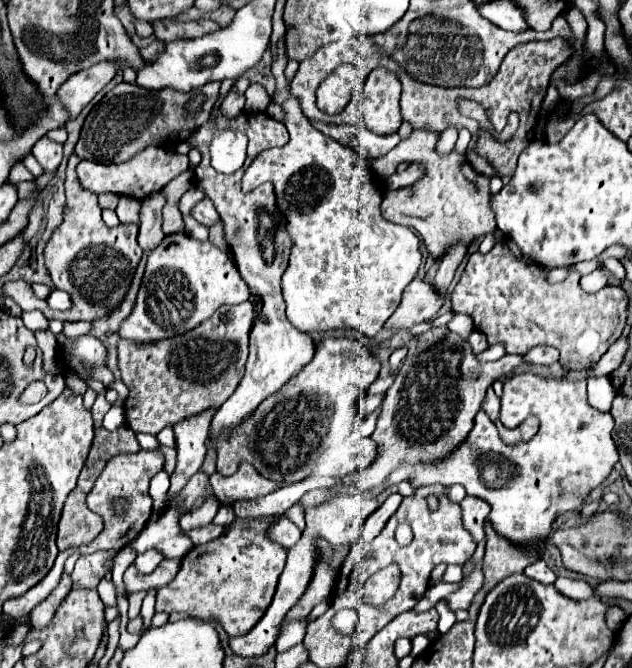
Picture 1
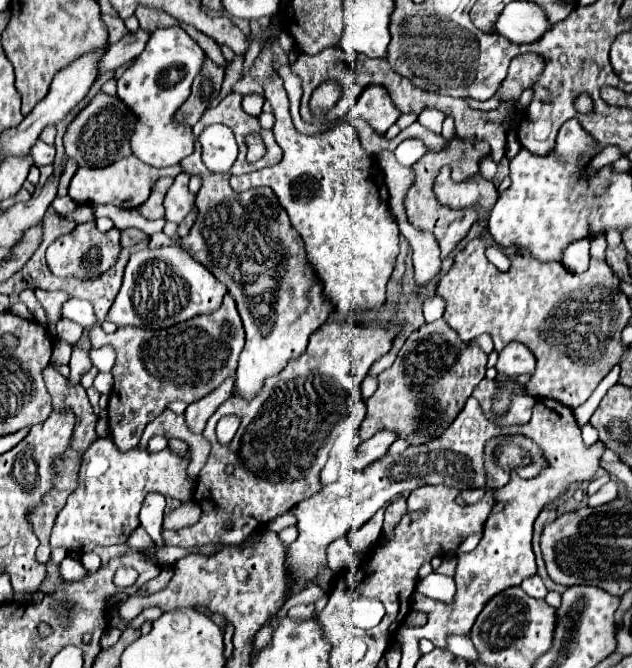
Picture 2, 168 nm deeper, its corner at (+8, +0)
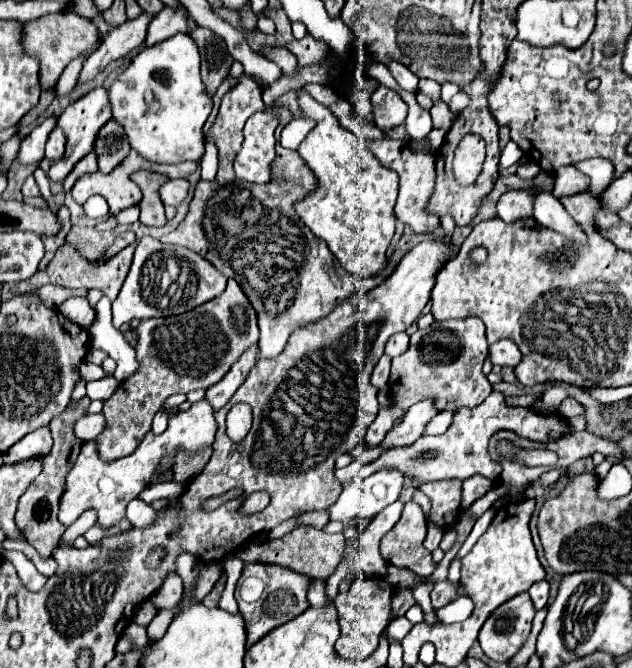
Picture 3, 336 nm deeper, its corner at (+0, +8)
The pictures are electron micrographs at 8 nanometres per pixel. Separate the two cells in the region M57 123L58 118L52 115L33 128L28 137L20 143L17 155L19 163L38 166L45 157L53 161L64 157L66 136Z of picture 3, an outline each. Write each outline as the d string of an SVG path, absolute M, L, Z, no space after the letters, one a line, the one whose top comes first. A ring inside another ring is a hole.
M48 116L42 124L35 126L28 134L25 140L20 143L17 155L19 163L25 166L38 166L45 158L45 144L48 141L50 132L57 126L58 118L56 116Z
M55 126L50 132L45 144L45 157L48 160L59 160L64 157L66 147L66 136L62 128Z

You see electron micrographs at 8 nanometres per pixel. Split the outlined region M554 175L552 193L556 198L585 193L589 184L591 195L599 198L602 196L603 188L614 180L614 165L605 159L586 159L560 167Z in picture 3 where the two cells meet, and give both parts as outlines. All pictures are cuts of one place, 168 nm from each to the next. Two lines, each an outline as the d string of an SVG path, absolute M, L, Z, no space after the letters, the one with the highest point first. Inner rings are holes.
M586 159L571 164L574 169L583 172L591 179L591 195L599 198L602 196L603 188L613 182L614 165L605 159Z
M572 165L560 167L554 173L555 181L553 186L553 196L560 199L562 196L574 196L574 194L585 193L589 187L591 179L585 176L583 172L574 169Z

